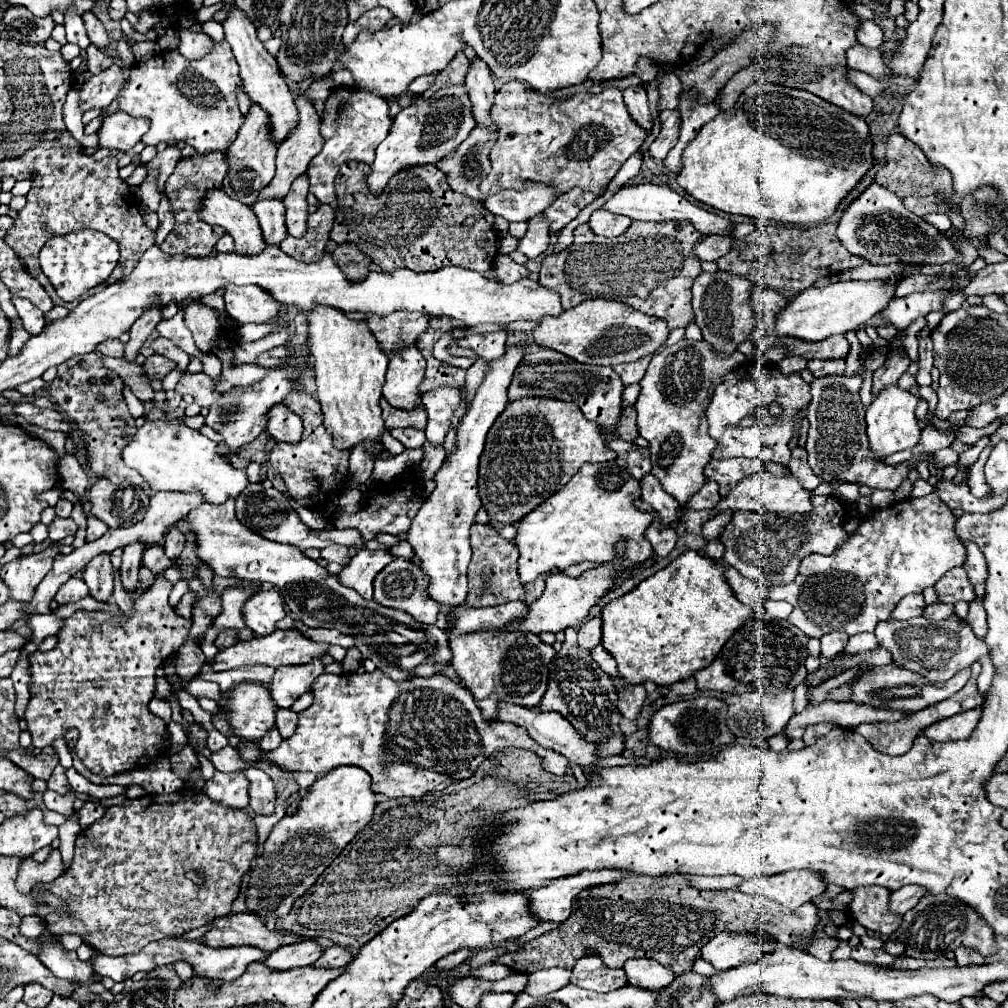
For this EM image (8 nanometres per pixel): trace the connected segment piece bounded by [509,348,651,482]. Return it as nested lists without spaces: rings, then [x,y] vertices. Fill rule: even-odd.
[[[539,348],[527,352],[513,374],[513,382],[509,386],[509,400],[527,398],[527,396],[543,396],[543,398],[557,398],[557,400],[573,400],[581,408],[587,420],[593,420],[607,442],[607,448],[617,452],[617,464],[625,468],[637,482],[641,482],[643,474],[651,472],[649,450],[641,448],[633,442],[621,440],[617,434],[617,420],[621,418],[621,394],[623,382],[609,366],[589,366],[577,360],[569,360],[569,356],[561,352],[553,352],[549,348]]]

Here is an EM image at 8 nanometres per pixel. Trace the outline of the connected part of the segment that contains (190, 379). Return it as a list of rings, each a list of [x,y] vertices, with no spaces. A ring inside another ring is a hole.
[[[185,372],[175,390],[179,394],[191,394],[201,408],[209,408],[223,396],[221,392],[217,392],[215,382],[203,372],[201,374],[187,374]]]

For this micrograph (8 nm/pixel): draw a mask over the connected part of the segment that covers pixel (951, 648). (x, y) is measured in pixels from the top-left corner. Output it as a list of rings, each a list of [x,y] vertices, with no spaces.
[[[923,616],[911,620],[883,620],[875,628],[875,636],[881,648],[887,648],[893,654],[895,664],[921,674],[931,682],[945,682],[959,670],[971,666],[975,660],[989,656],[985,640],[977,638],[969,624],[959,624],[953,616],[939,622]]]

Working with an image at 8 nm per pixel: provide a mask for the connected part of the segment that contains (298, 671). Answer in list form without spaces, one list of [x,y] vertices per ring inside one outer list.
[[[313,660],[309,664],[299,666],[281,666],[275,670],[269,690],[279,708],[291,708],[291,704],[305,692],[311,690],[313,680],[323,672],[321,660]]]

